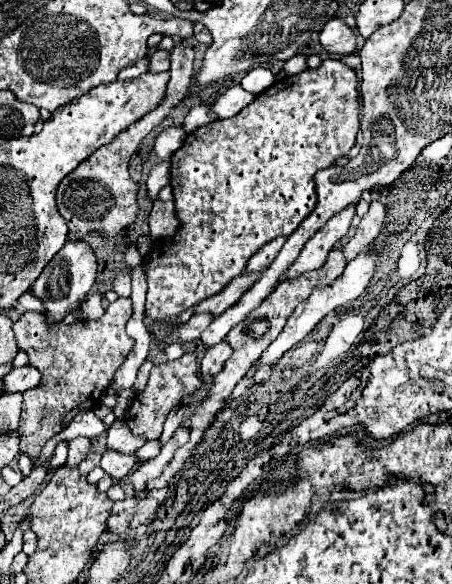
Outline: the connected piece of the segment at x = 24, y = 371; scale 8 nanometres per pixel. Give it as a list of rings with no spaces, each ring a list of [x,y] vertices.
[[[30,364],[14,368],[10,374],[4,376],[4,392],[24,392],[24,390],[30,390],[30,388],[40,384],[40,378],[42,378],[42,374],[34,366],[30,366]]]

